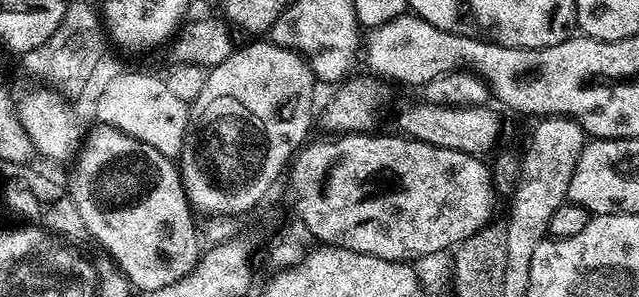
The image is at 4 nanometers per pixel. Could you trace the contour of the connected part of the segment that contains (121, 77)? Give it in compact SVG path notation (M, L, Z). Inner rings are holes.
M120 73L117 77L112 77L104 85L104 90L96 97L96 118L102 125L109 125L158 151L162 155L176 159L179 158L180 148L186 135L188 126L189 106L183 101L170 86L164 81L159 81L156 77L151 77L148 73Z

